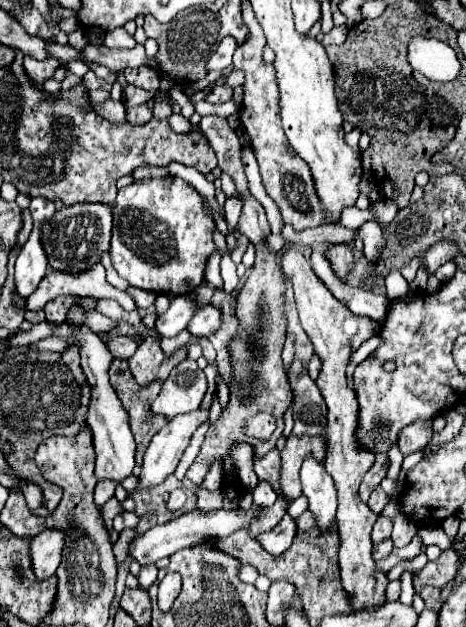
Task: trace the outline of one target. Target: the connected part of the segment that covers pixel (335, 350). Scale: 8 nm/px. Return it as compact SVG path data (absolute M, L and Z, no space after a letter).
M296 249L284 251L282 257L282 270L293 285L294 298L299 309L299 319L309 335L315 353L323 359L321 375L317 379L317 385L321 389L321 395L329 409L329 423L325 431L325 469L335 481L337 489L337 525L339 525L339 537L341 537L341 549L339 549L339 567L341 567L341 581L347 593L353 595L355 609L369 609L375 605L385 603L385 587L387 577L383 571L375 567L375 561L371 557L373 541L371 541L371 529L377 519L377 513L371 511L367 503L359 499L359 485L363 475L371 469L375 455L373 453L359 453L355 449L355 413L359 409L355 401L355 393L347 389L345 379L345 367L349 363L351 351L355 351L365 339L377 335L379 325L377 321L369 317L361 317L351 313L341 301L337 301L329 289L315 275L309 261Z

